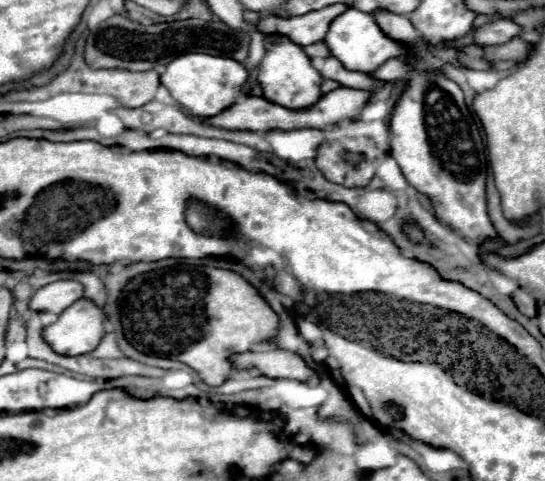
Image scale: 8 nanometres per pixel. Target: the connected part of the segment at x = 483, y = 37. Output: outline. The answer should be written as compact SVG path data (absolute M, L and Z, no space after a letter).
M494 20L490 24L474 28L472 38L474 38L474 44L486 48L486 46L494 46L494 44L504 44L504 42L512 40L518 32L520 32L520 26L514 24L512 20Z

